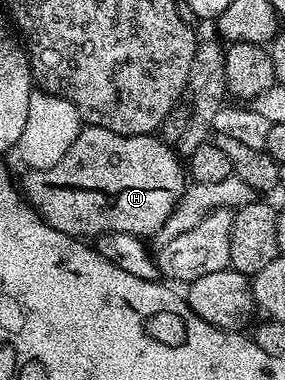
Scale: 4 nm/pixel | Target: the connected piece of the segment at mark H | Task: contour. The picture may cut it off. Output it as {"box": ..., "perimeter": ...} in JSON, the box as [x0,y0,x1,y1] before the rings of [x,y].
{"box":[21,125,189,237],"perimeter":[[[90,125],[80,130],[77,141],[69,145],[69,153],[65,153],[65,157],[61,157],[57,165],[49,165],[49,169],[36,171],[27,169],[24,172],[21,190],[30,207],[53,229],[76,237],[94,237],[101,233],[153,237],[165,223],[165,217],[173,213],[177,201],[181,201],[183,190],[189,182],[184,164],[173,150],[172,144],[163,142],[154,134],[118,135],[109,129]]]}

